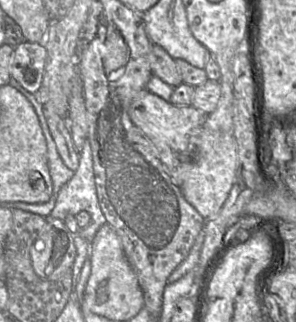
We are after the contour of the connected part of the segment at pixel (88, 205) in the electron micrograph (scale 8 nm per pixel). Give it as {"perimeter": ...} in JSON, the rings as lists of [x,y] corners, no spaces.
{"perimeter":[[[89,139],[85,141],[80,152],[79,165],[73,177],[64,184],[54,205],[65,210],[66,216],[76,216],[81,211],[90,214],[91,220],[86,228],[78,229],[73,236],[80,236],[91,242],[98,229],[107,223],[98,202],[93,170],[92,149]]]}

